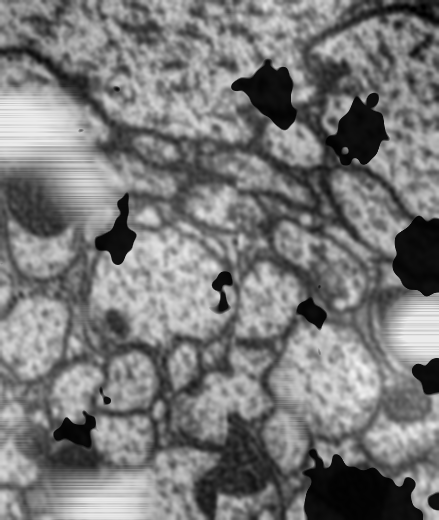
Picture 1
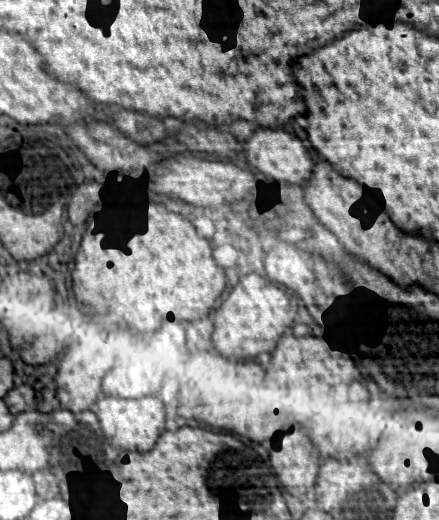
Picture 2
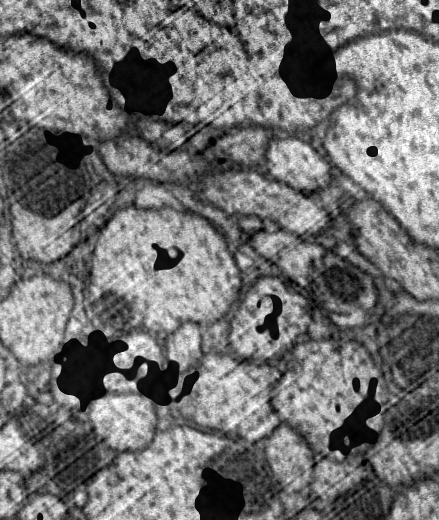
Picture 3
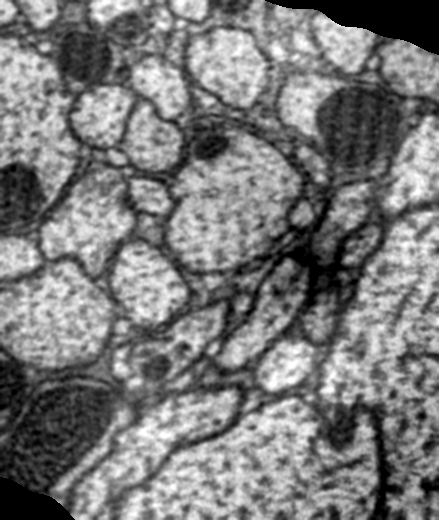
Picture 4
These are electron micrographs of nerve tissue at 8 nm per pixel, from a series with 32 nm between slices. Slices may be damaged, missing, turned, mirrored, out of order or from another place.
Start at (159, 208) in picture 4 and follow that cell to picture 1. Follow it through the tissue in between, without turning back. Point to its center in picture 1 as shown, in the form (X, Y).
(183, 366)

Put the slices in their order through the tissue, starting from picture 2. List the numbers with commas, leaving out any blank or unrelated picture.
2, 1, 4, 3

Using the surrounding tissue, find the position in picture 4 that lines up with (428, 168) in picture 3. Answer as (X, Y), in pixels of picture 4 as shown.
(236, 487)

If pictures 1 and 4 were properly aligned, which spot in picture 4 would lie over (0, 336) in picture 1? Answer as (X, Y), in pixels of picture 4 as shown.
(240, 33)

